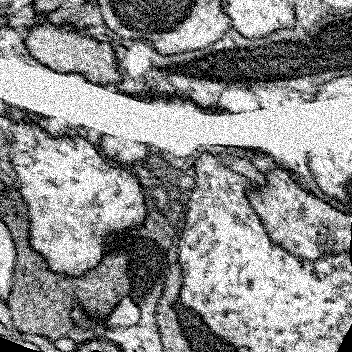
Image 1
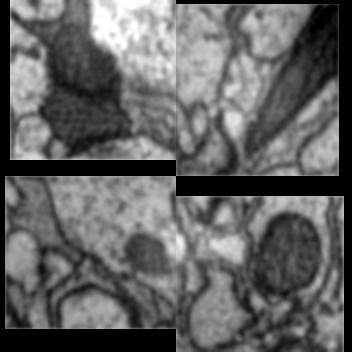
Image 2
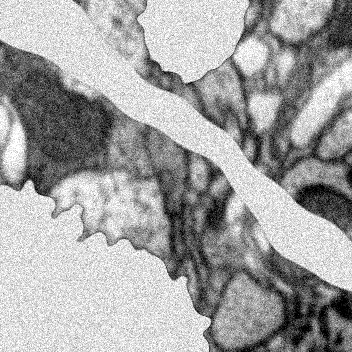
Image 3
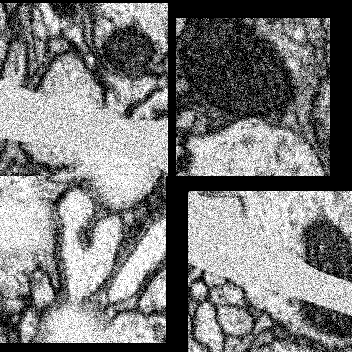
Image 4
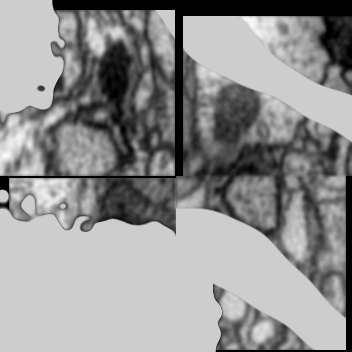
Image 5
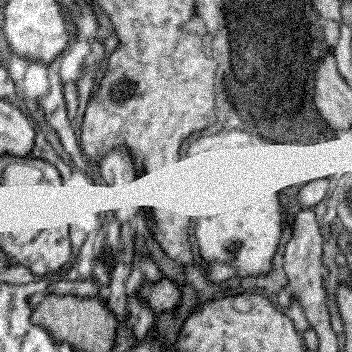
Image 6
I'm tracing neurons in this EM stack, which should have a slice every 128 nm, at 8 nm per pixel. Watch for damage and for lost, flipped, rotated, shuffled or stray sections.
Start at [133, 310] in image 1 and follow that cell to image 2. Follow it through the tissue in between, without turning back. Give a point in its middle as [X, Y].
[33, 132]

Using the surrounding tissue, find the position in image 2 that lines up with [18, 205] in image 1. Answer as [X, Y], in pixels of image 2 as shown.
[86, 245]

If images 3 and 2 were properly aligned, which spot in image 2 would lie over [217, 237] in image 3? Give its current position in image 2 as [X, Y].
[216, 240]

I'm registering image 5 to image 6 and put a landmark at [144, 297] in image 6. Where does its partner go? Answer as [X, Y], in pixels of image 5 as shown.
[143, 133]

